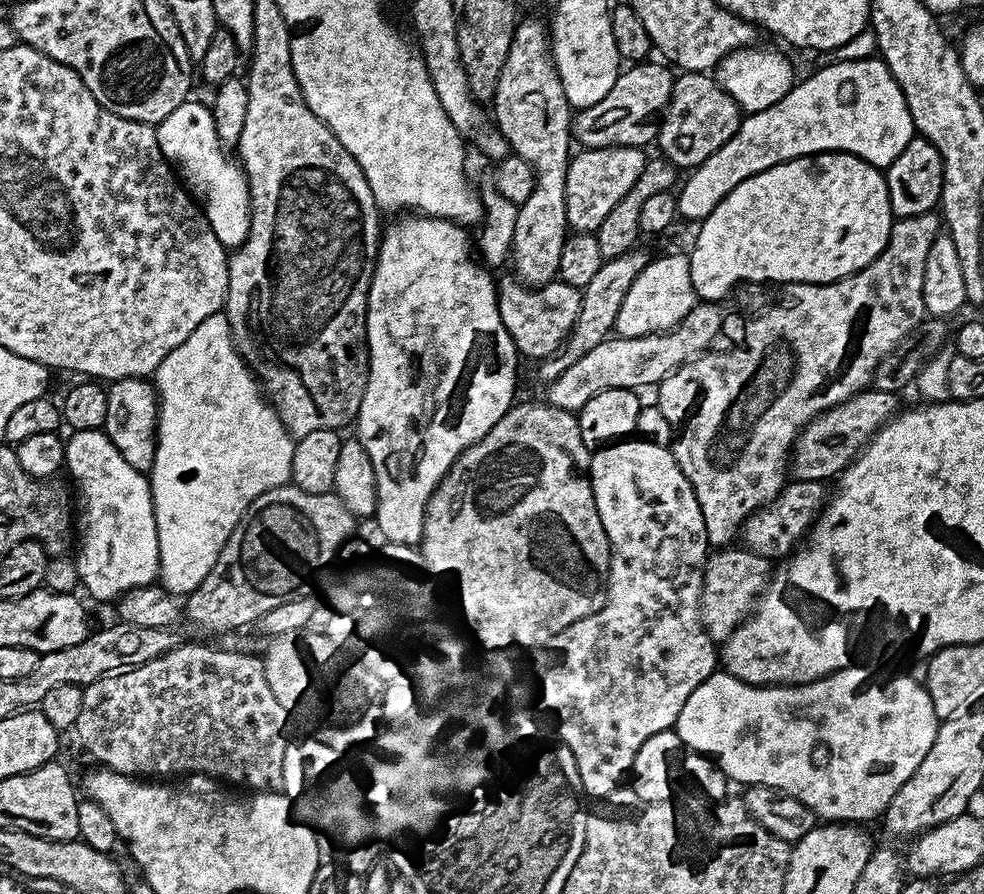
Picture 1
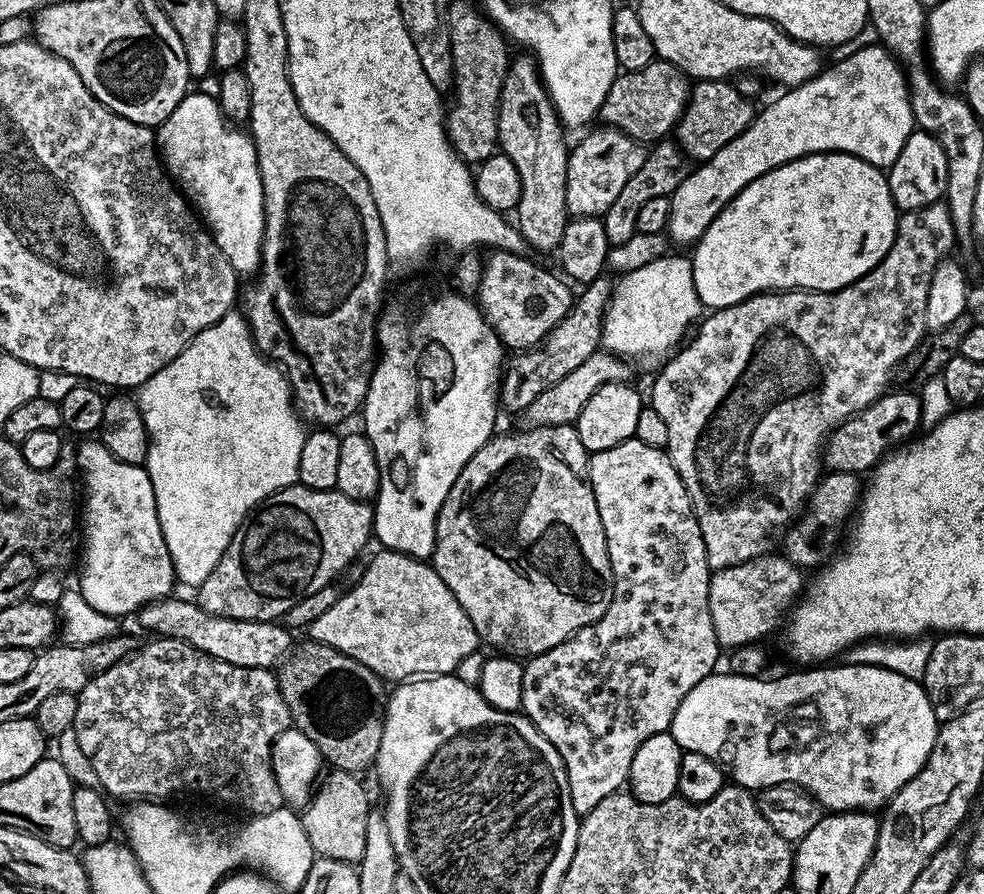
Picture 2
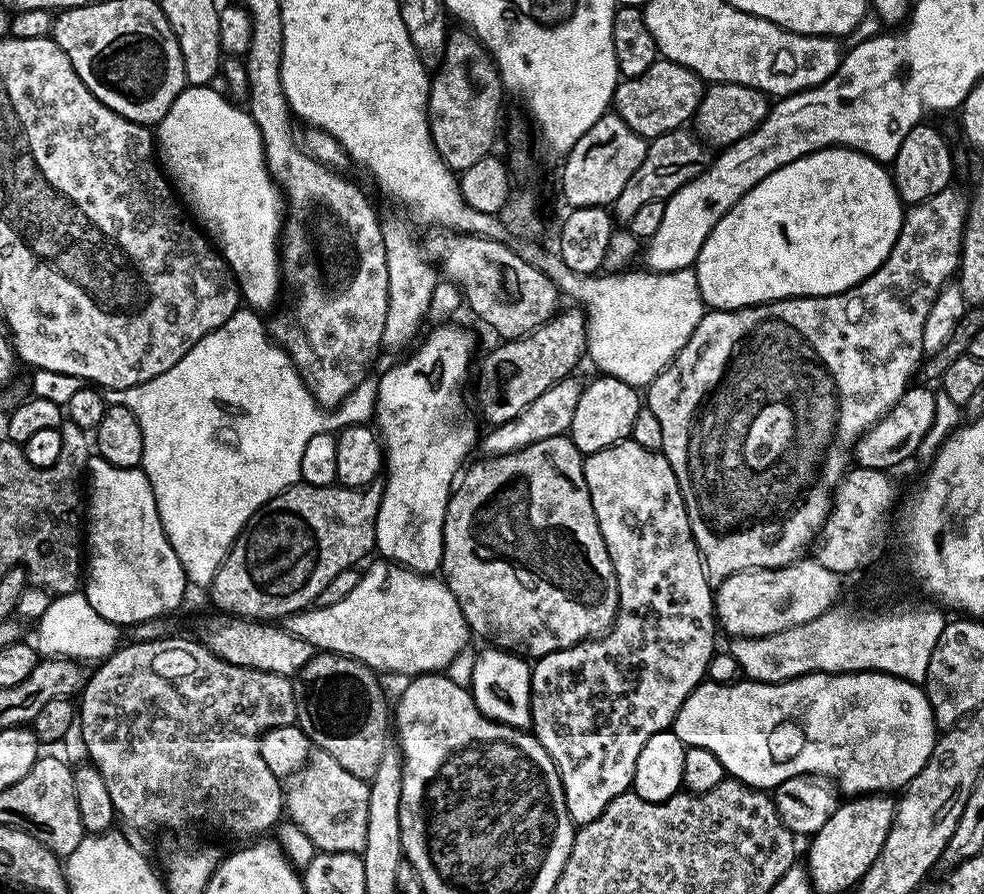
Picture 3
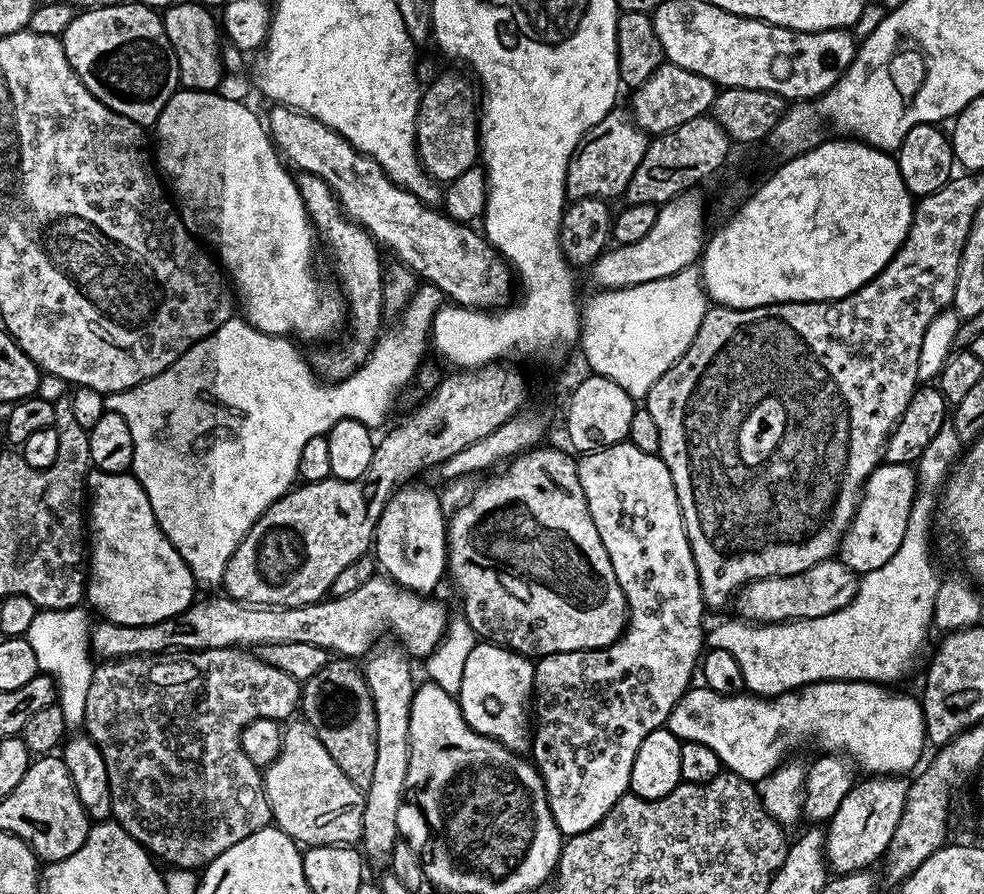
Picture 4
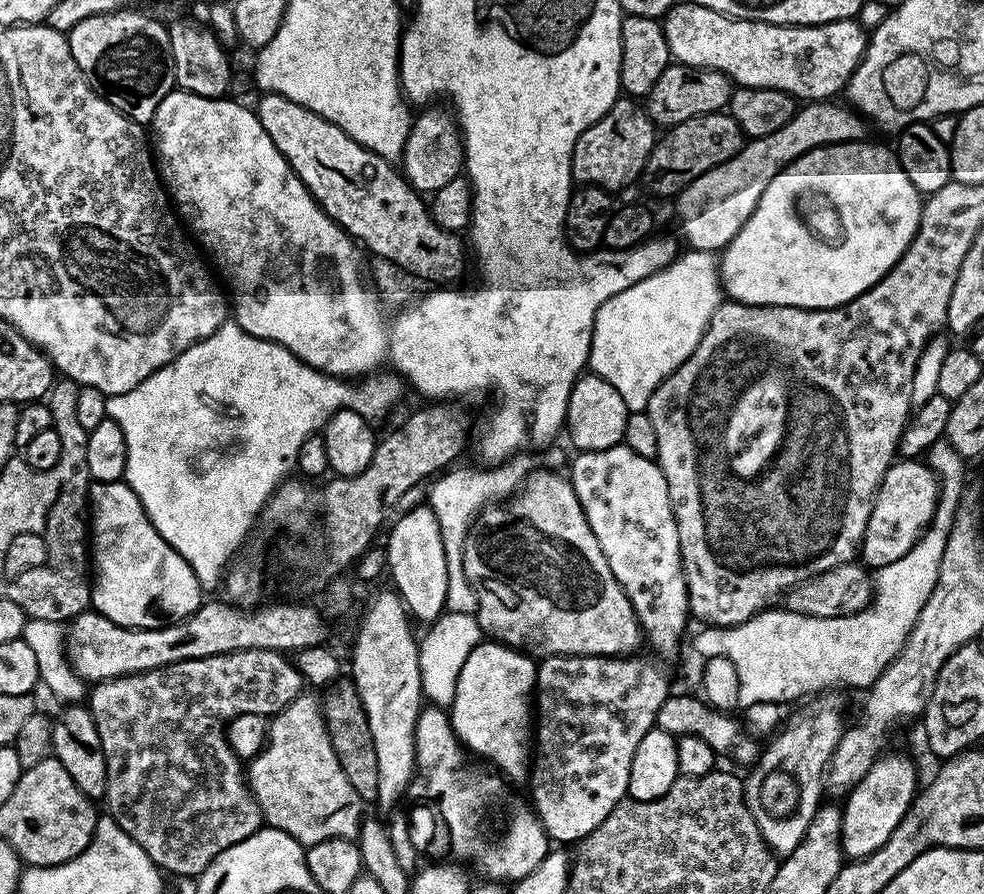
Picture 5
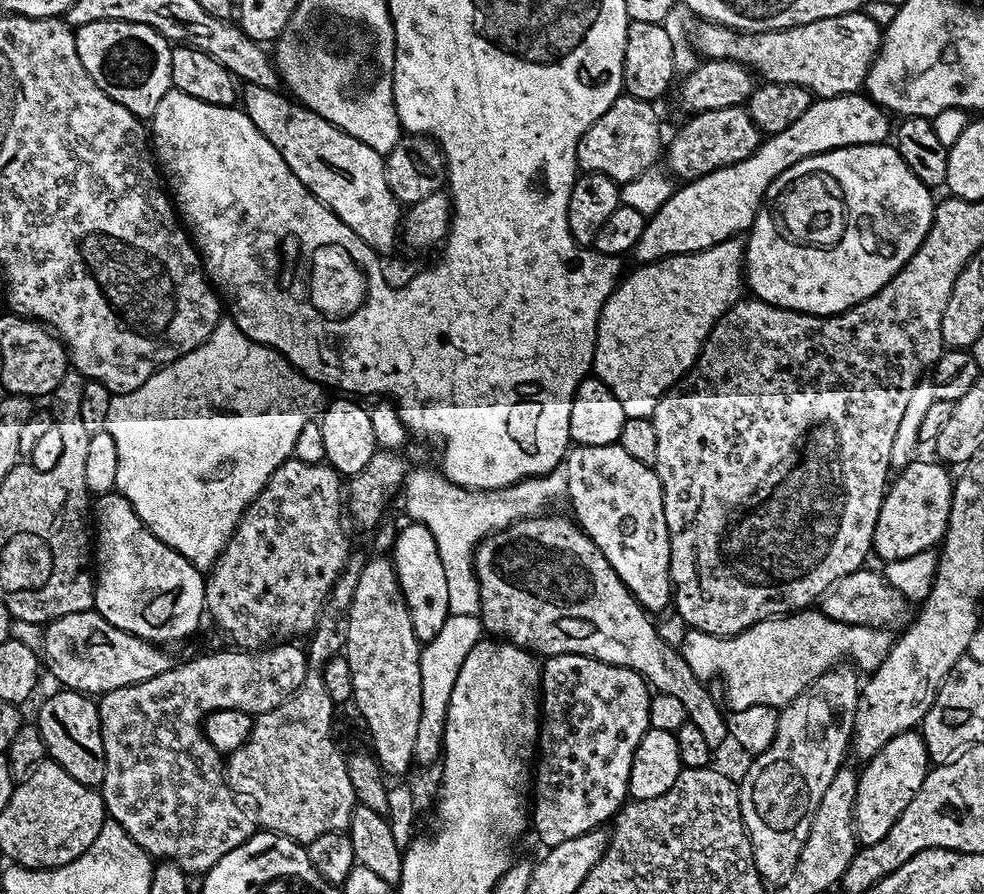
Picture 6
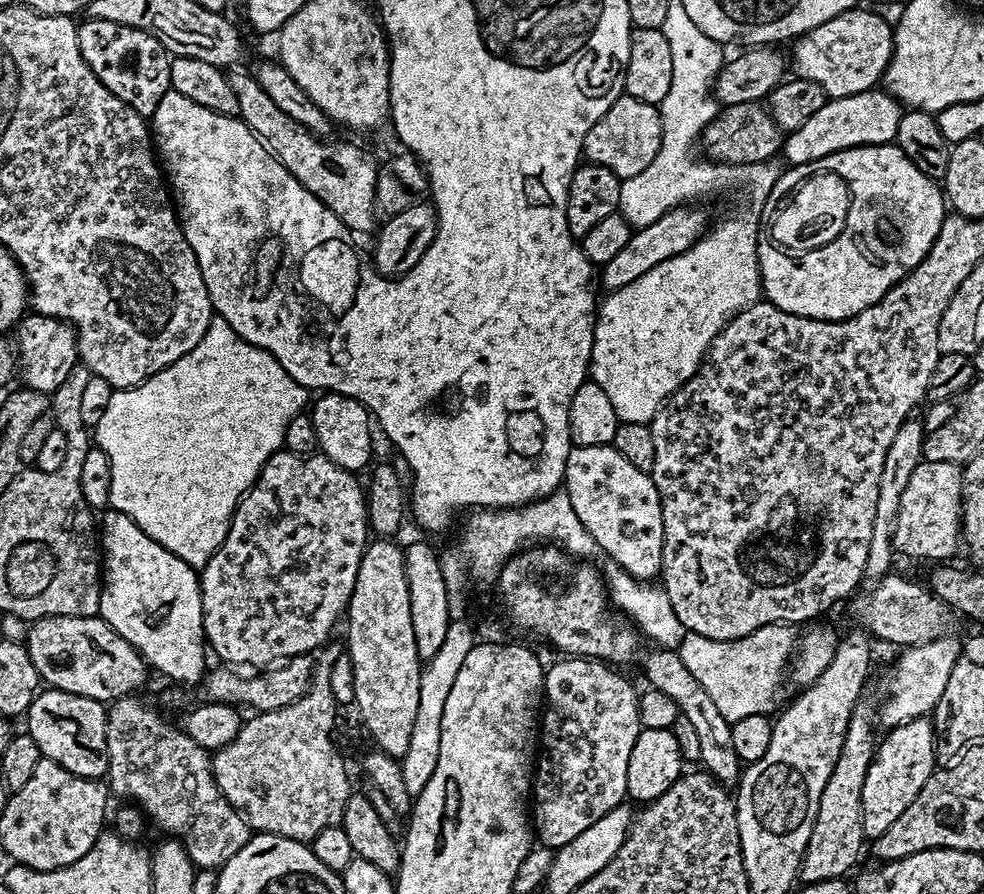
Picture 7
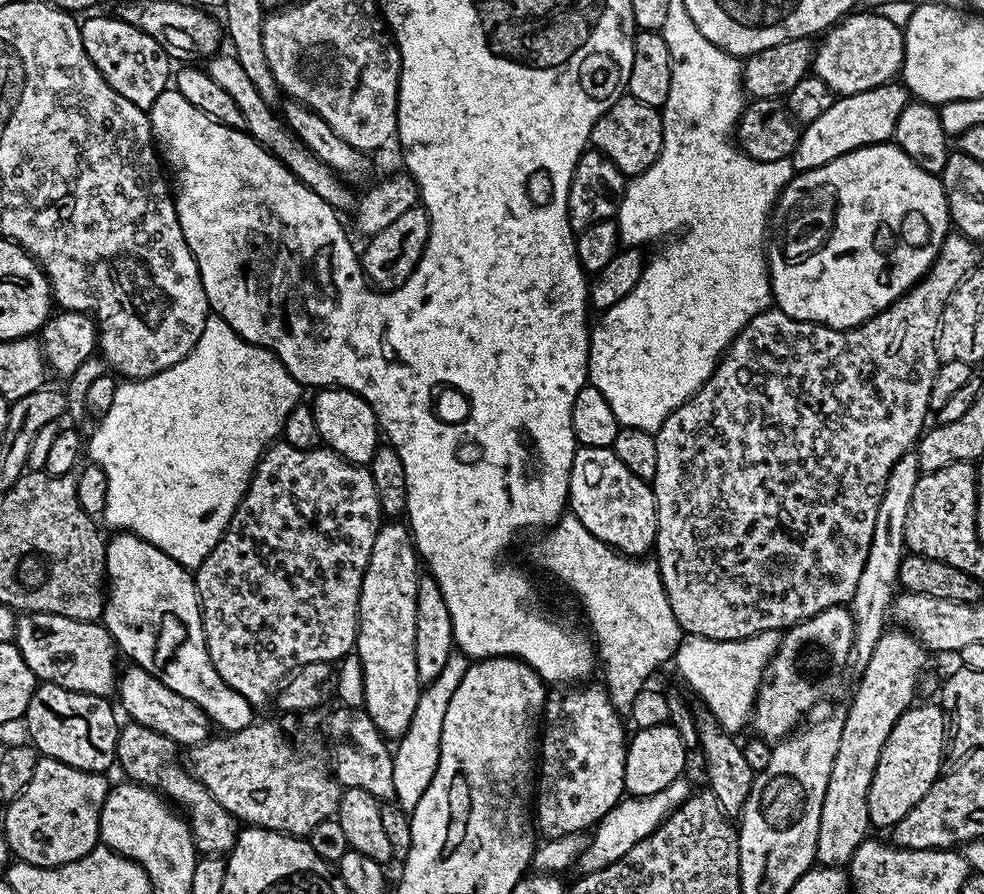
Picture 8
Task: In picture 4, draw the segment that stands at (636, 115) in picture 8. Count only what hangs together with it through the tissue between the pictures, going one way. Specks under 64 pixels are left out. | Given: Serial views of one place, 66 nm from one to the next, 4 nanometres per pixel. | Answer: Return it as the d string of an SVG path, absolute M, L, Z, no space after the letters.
M617 106L609 110L602 122L584 132L570 158L564 187L567 199L623 197L627 193L630 178L634 178L634 170L638 170L638 162L642 162L642 154L646 154L649 139L649 133L637 126L627 107Z

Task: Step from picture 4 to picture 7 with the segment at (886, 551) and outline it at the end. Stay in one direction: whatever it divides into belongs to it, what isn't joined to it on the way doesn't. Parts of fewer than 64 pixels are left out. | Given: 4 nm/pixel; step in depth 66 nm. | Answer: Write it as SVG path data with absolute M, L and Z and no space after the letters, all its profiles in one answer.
M921 459L910 474L910 483L902 494L898 518L892 535L892 547L904 556L929 556L932 562L944 562L962 544L960 534L960 499L962 498L961 465L950 462L930 462Z

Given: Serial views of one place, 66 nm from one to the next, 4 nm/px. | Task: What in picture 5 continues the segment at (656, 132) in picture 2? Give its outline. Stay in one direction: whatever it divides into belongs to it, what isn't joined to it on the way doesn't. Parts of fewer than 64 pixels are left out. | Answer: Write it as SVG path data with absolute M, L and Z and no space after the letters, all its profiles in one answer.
M672 62L666 70L662 70L662 78L654 82L654 88L646 97L648 117L652 119L653 124L667 130L673 124L686 122L686 118L725 111L728 103L732 101L733 91L732 81L716 69L691 68Z

